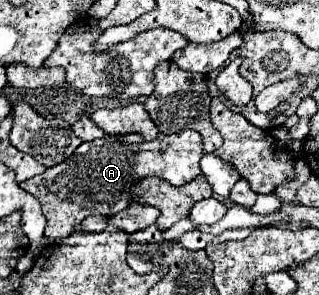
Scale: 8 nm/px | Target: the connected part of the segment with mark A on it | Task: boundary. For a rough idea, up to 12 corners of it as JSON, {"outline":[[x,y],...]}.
{"outline":[[185,130],[83,142],[21,182],[51,242],[91,214],[131,204],[131,186],[201,174],[203,142]]}

